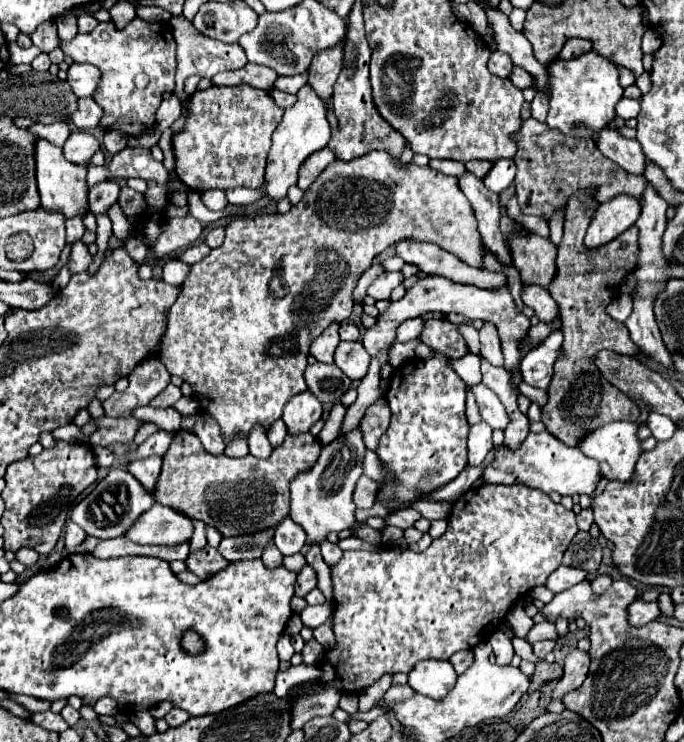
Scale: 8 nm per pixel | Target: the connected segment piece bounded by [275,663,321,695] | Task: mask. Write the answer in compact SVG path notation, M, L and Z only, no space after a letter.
M305 663L291 667L287 671L281 671L275 681L275 695L287 695L287 691L293 685L299 685L305 681L317 681L319 677L321 677L321 669L317 665L305 665Z

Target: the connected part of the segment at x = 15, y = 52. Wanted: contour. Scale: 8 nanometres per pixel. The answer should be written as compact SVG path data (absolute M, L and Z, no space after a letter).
M9 43L9 51L11 51L11 63L31 63L37 55L41 55L41 49L37 49L35 45L23 49L17 43Z

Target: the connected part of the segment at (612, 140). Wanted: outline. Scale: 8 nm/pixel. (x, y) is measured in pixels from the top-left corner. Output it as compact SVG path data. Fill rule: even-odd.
M605 127L605 129L597 131L593 135L593 139L595 139L597 149L607 159L611 159L619 167L623 167L627 173L643 175L645 155L643 155L643 149L641 149L637 139L627 139L617 129L611 129L611 127Z

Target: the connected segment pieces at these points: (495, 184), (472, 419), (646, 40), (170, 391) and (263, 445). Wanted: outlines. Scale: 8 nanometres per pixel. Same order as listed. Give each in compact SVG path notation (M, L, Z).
M511 159L495 161L491 173L487 173L487 177L483 179L483 183L487 185L487 189L491 189L495 193L501 193L503 189L507 189L513 183L515 171L517 171L517 167L515 167L515 163Z
M469 391L467 393L467 421L469 425L475 425L481 421L481 415L479 415L479 407L475 403L475 395Z
M647 29L645 35L643 35L643 45L641 45L641 49L643 49L645 53L653 53L655 49L659 49L659 45L661 45L661 37L657 37L655 31Z
M171 383L171 385L167 385L167 389L165 389L159 397L155 397L149 405L151 405L151 407L173 407L173 403L179 401L179 399L181 399L181 391L179 391L179 387L175 387L175 385Z
M251 433L251 441L247 441L247 443L249 443L249 453L259 459L267 459L273 451L269 439L263 437L263 433Z

